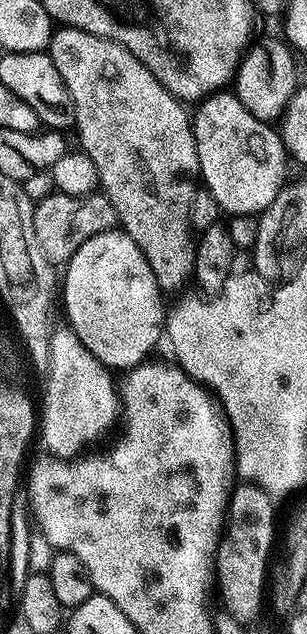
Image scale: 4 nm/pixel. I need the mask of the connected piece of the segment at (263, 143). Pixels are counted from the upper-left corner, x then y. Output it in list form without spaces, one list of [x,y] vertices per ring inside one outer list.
[[[217,91],[204,98],[195,106],[192,117],[192,130],[198,147],[198,163],[200,164],[200,181],[214,199],[218,199],[218,207],[228,215],[259,215],[278,199],[280,190],[286,184],[284,176],[288,173],[290,158],[284,149],[284,140],[269,122],[258,119],[242,107],[235,92]]]

